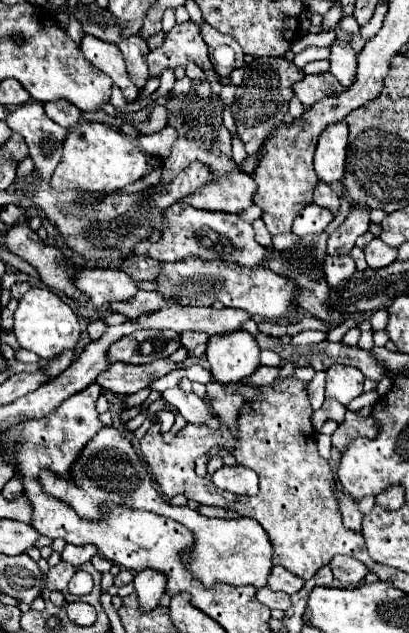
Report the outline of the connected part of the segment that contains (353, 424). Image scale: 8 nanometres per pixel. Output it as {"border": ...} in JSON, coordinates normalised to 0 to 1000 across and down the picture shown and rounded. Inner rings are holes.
{"border":[[[848,649],[844,656],[844,665],[829,671],[829,678],[814,684],[814,706],[839,716],[844,706],[868,697],[873,690],[897,690],[897,694],[917,694],[922,687],[922,675],[917,675],[917,665],[907,659],[892,659],[892,662],[878,662],[873,652],[863,649]]]}

